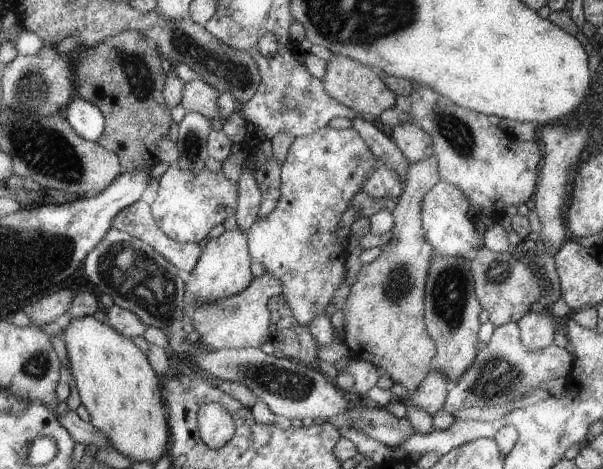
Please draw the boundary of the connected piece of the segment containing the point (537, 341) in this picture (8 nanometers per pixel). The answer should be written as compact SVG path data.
M550 309L528 311L520 320L517 320L522 342L529 349L543 349L555 341L555 334L561 327L557 318L550 314Z

